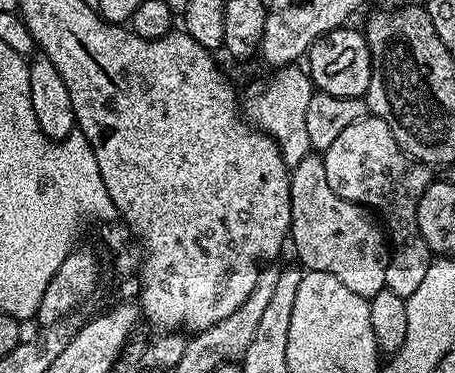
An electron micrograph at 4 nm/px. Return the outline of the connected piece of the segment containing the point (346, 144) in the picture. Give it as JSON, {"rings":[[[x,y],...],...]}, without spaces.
{"rings":[[[376,116],[350,124],[331,143],[331,148],[323,151],[323,158],[327,184],[331,184],[335,196],[343,196],[343,200],[364,206],[383,223],[391,247],[385,289],[395,292],[400,298],[409,298],[411,292],[419,289],[435,257],[419,232],[417,219],[419,200],[434,181],[434,171],[402,153],[391,128]]]}

